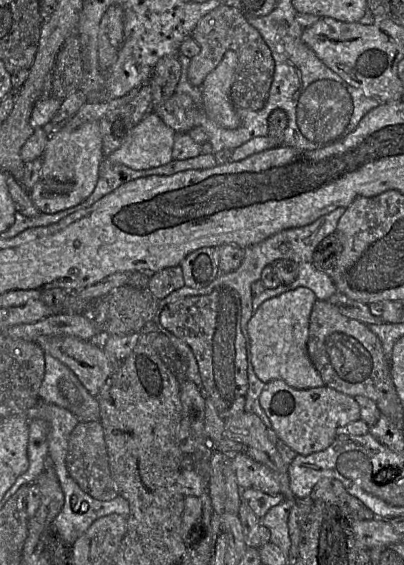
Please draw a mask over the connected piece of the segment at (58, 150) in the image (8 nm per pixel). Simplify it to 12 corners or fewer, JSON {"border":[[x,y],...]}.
{"border":[[99,121],[49,136],[29,195],[40,213],[93,192],[104,158]]}

